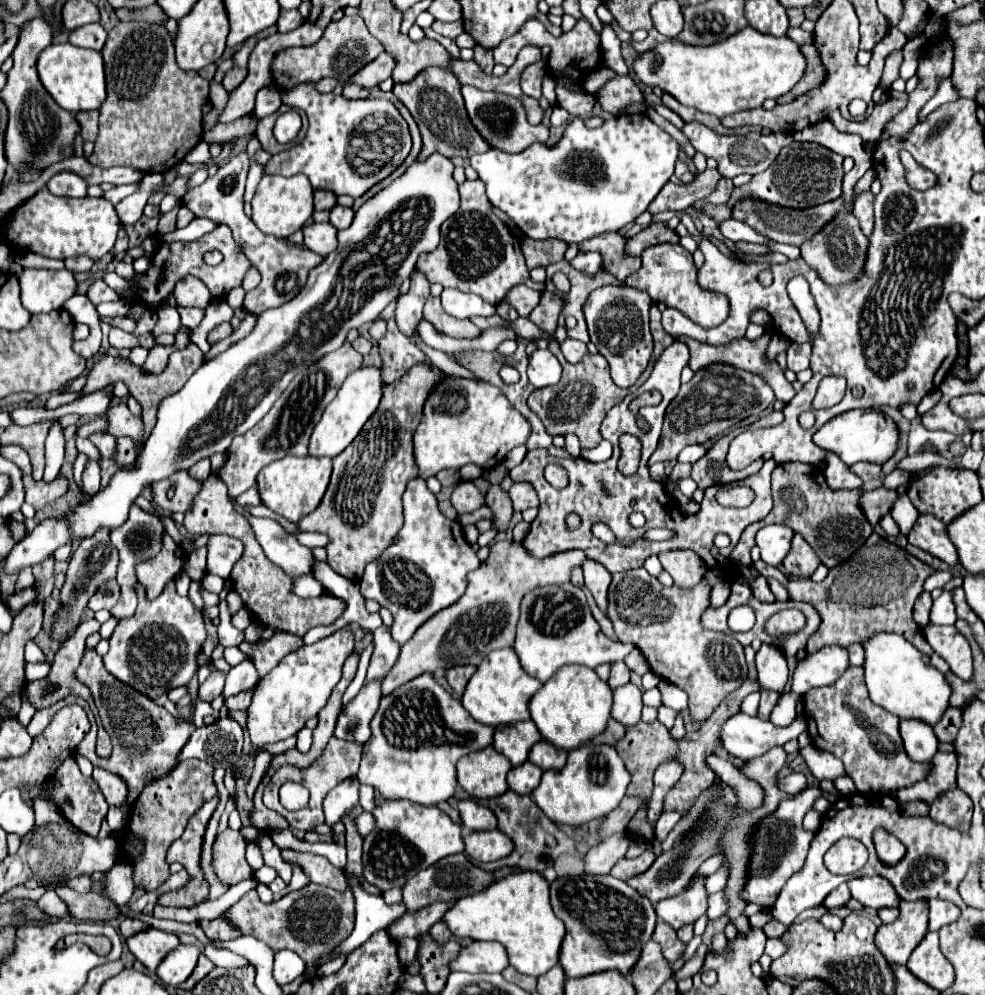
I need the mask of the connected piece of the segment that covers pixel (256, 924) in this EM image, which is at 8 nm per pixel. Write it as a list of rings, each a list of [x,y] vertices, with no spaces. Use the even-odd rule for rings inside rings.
[[[308,883],[306,887],[292,891],[284,895],[280,901],[262,903],[258,893],[252,889],[248,891],[238,903],[234,903],[224,917],[242,933],[252,935],[260,941],[264,941],[272,951],[290,949],[298,953],[306,963],[306,975],[314,977],[316,969],[312,969],[312,961],[320,957],[322,953],[332,951],[336,943],[342,943],[354,927],[354,895],[352,887],[346,887],[346,891],[336,891],[328,887],[320,887],[314,883]],[[294,911],[294,919],[292,919]]]

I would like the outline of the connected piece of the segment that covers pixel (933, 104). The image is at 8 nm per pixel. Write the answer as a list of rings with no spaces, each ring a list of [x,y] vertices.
[[[944,79],[944,83],[940,83],[940,87],[938,87],[938,91],[936,91],[936,95],[925,104],[925,106],[920,110],[920,116],[918,114],[918,120],[923,121],[934,109],[938,109],[940,105],[944,105],[944,103],[950,103],[950,101],[956,101],[958,99],[958,95],[956,95],[956,91],[954,91],[954,87],[952,87],[952,83],[950,83],[950,79]]]

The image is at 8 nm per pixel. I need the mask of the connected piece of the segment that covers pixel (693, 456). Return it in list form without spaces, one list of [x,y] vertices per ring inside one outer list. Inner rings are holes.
[[[692,445],[692,447],[686,447],[680,455],[678,455],[678,461],[686,461],[686,463],[694,463],[698,461],[702,455],[706,453],[706,449],[702,445]]]

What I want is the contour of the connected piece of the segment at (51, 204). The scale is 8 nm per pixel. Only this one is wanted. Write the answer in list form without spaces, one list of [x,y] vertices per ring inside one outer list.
[[[42,187],[34,197],[24,201],[16,211],[10,211],[4,217],[2,237],[8,243],[12,253],[36,253],[52,259],[66,259],[86,255],[92,261],[98,261],[106,255],[116,241],[120,229],[120,219],[116,209],[104,197],[56,197]]]

